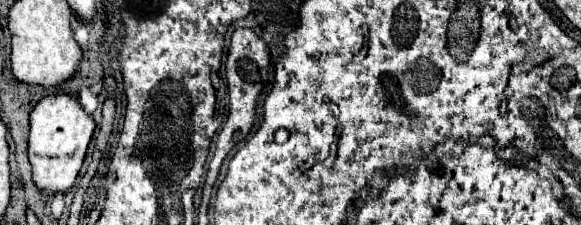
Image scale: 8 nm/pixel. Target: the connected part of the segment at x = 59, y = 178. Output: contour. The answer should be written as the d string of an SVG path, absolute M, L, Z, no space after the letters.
M55 94L43 98L29 116L29 162L33 168L33 182L39 190L51 194L65 194L71 190L79 168L83 164L87 146L91 142L95 122L81 108L79 100L69 94Z

